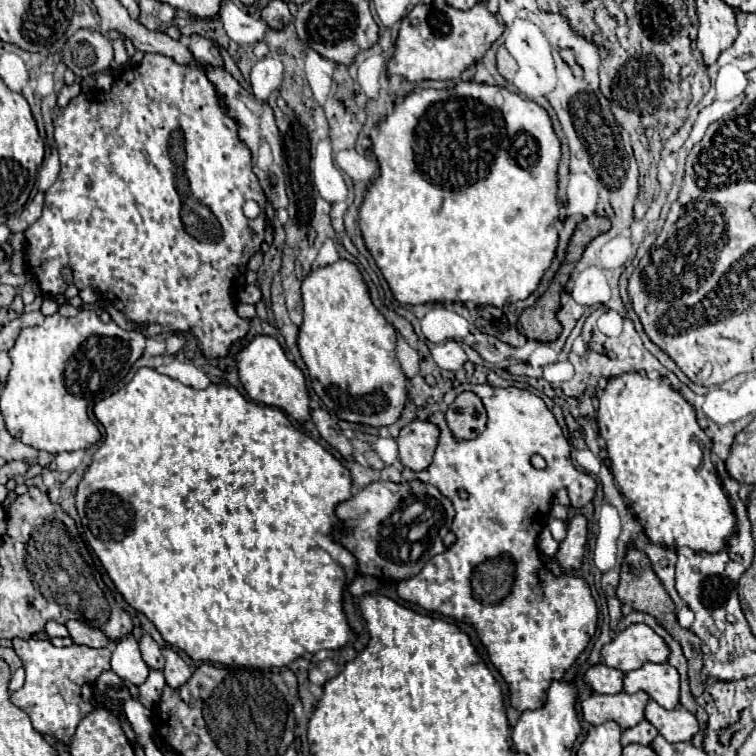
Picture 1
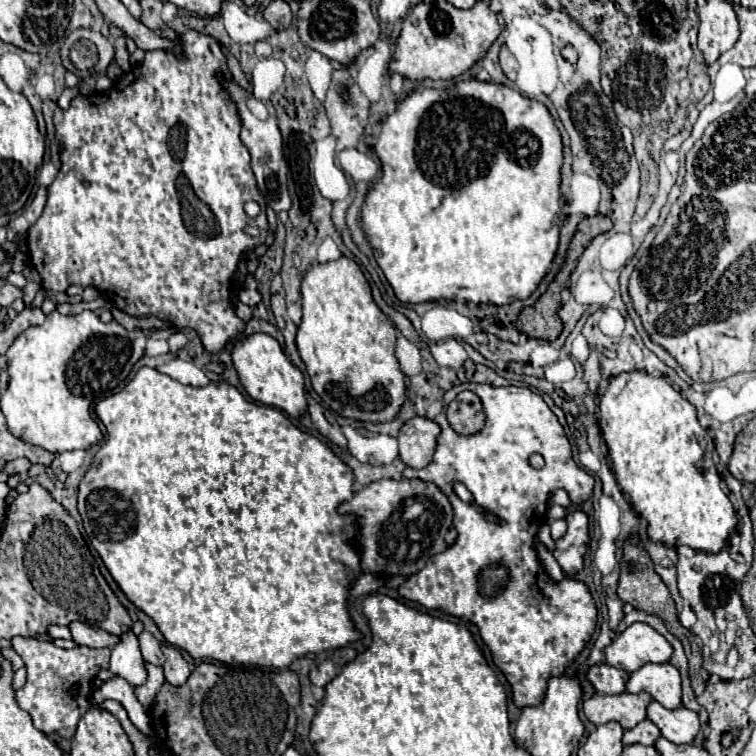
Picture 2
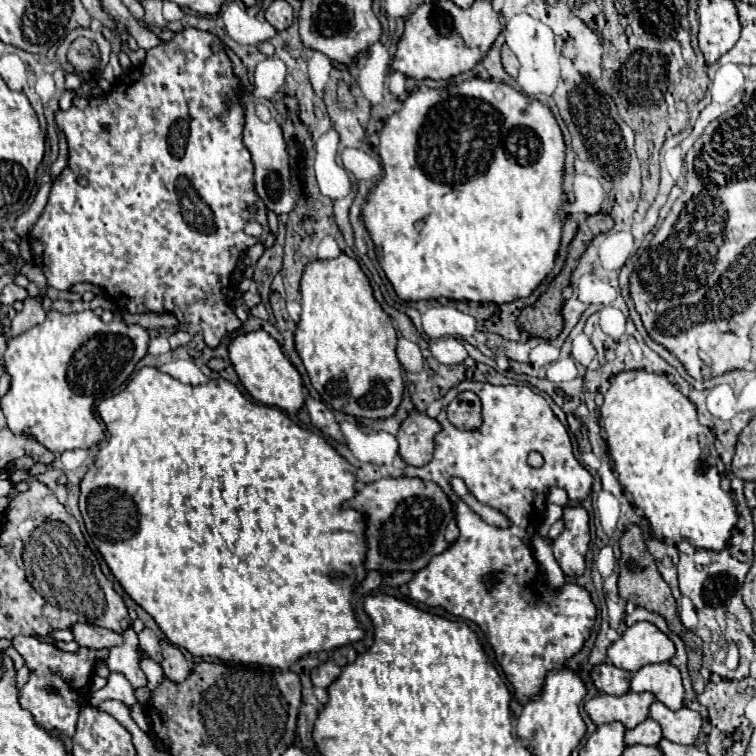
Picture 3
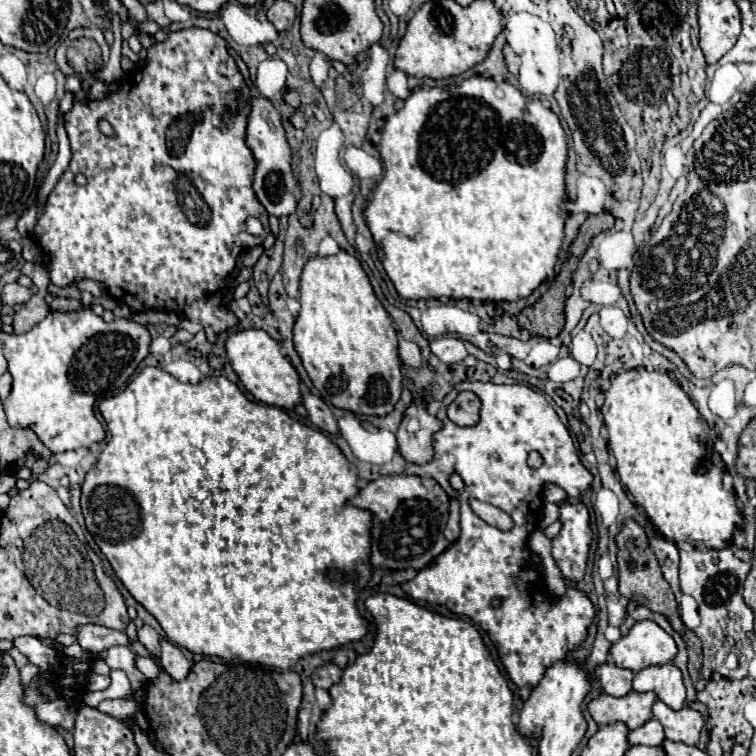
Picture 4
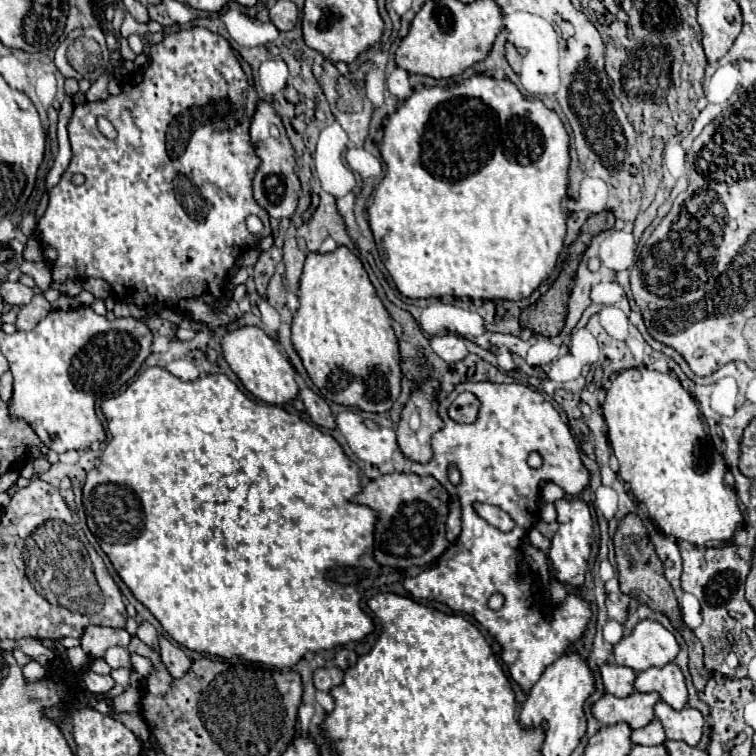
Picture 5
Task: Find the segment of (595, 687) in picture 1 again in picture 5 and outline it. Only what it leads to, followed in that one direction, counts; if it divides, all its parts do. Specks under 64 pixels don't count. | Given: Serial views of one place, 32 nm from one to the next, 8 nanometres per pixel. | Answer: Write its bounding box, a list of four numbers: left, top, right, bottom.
[598,664,636,698]

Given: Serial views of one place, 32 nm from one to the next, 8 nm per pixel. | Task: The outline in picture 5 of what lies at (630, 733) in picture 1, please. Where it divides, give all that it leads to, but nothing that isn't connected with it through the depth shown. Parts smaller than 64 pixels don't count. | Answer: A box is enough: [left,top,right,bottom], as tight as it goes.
[630,720,666,746]

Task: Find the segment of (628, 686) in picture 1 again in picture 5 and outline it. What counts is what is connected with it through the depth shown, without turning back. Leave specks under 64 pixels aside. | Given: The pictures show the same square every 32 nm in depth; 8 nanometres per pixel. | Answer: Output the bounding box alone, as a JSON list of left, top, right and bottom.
[634,662,688,710]

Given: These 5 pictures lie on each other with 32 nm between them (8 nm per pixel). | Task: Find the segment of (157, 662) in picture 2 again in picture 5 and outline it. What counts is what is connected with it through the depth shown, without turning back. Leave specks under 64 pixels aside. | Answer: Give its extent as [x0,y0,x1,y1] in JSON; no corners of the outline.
[136,622,160,650]

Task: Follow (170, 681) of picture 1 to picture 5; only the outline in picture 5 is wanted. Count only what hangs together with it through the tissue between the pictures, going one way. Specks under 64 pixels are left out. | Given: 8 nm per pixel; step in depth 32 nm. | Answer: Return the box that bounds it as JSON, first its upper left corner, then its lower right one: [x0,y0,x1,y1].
[160,636,192,678]

